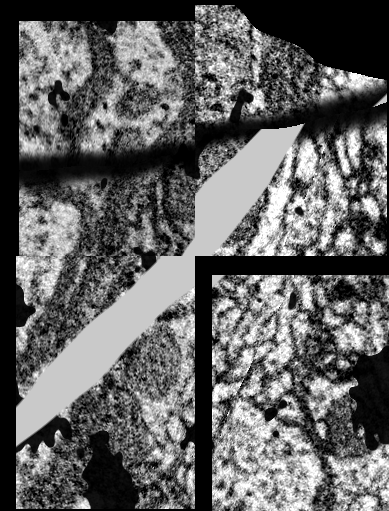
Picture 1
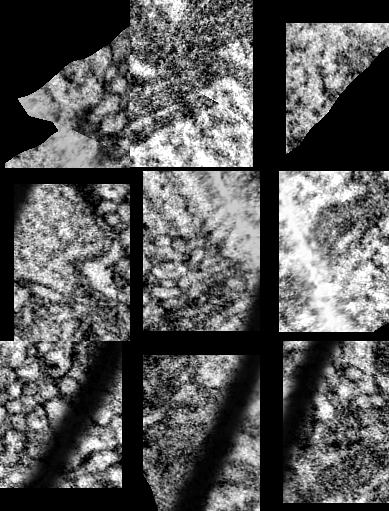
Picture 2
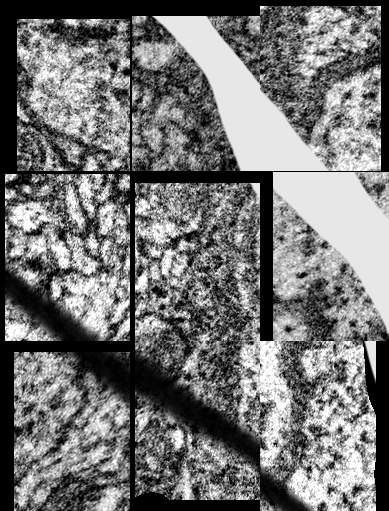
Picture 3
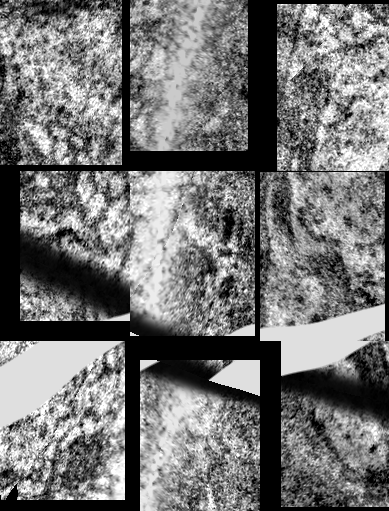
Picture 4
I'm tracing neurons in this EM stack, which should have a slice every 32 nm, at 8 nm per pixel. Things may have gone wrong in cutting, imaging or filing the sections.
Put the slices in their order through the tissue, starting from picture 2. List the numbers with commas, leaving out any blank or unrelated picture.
2, 4, 3, 1

